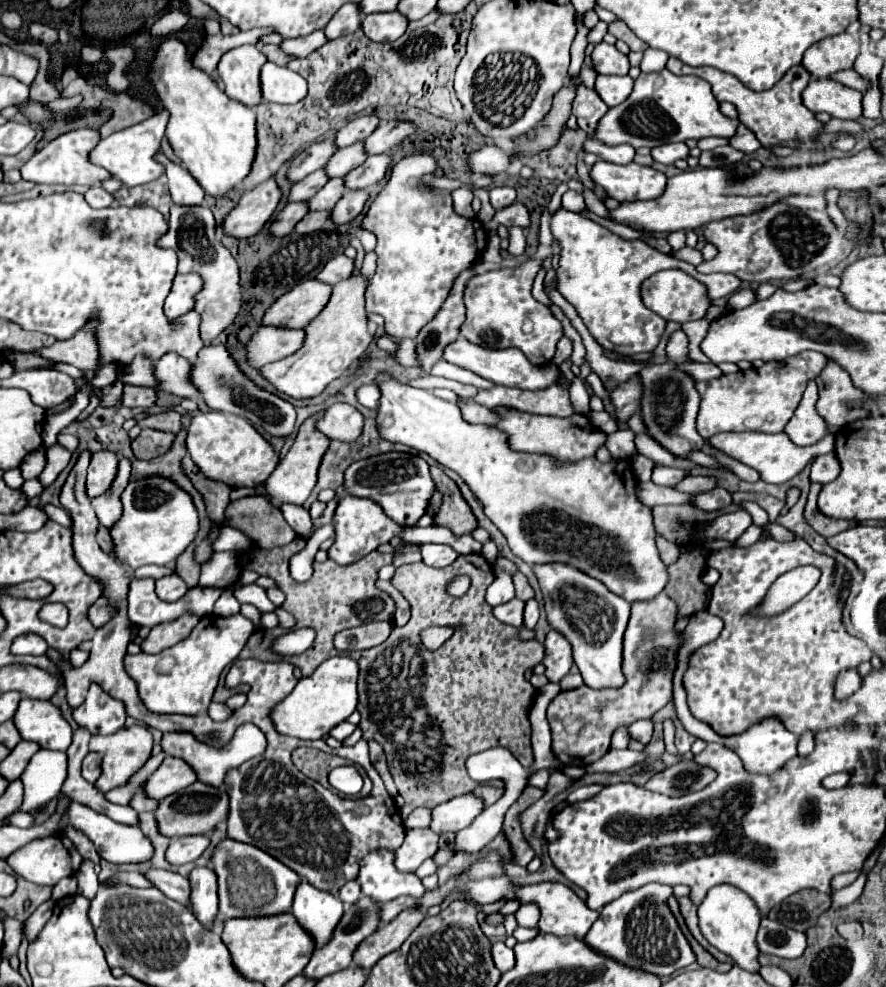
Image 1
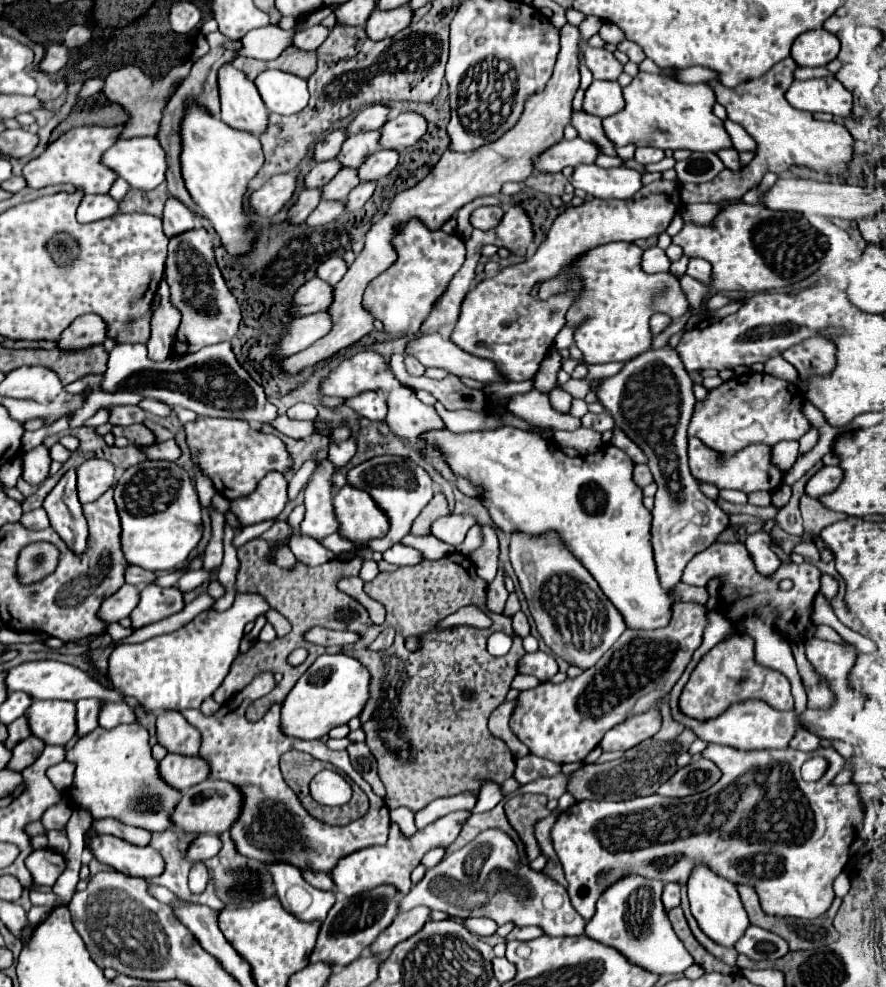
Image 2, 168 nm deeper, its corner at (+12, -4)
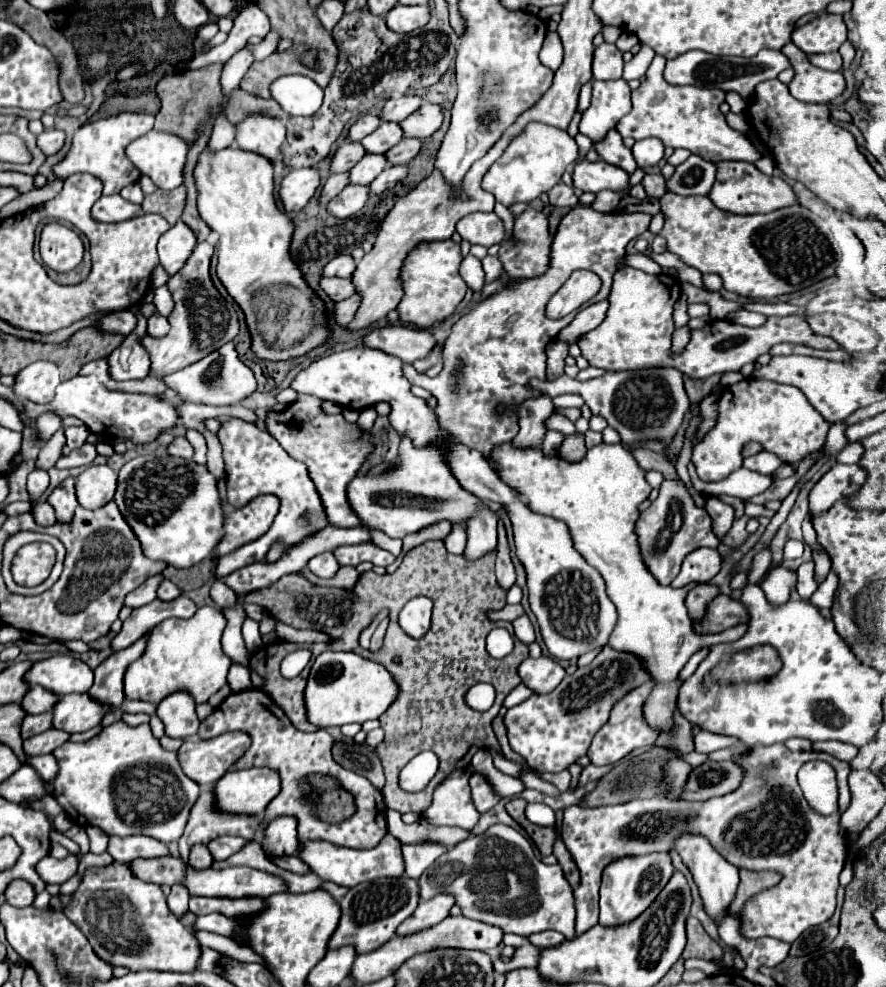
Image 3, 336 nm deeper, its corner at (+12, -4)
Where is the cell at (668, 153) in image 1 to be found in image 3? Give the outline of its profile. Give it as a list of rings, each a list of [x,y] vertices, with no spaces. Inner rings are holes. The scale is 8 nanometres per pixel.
[[[647,138],[647,140],[637,140],[631,150],[633,150],[633,156],[635,156],[637,164],[643,168],[643,166],[659,164],[659,160],[663,158],[665,146],[657,138]]]

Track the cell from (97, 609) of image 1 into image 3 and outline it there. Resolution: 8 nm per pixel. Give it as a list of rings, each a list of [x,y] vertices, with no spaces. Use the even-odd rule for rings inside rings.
[[[157,574],[157,576],[147,578],[147,582],[143,582],[137,590],[133,590],[131,594],[127,594],[125,604],[131,606],[131,608],[139,608],[139,606],[149,604],[151,600],[157,598],[157,588],[159,588],[161,582],[163,582],[163,574]]]

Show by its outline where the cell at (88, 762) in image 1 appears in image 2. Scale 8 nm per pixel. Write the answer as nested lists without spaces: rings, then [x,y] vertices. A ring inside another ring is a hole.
[[[63,760],[63,762],[47,768],[47,778],[51,778],[53,786],[55,786],[59,792],[65,792],[65,790],[71,786],[73,776],[75,776],[75,764],[71,764],[71,762],[67,762],[67,760]]]

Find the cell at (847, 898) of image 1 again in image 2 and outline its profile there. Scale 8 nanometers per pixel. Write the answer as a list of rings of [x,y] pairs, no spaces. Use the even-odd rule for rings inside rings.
[[[841,872],[837,876],[833,888],[835,888],[835,896],[839,896],[839,898],[843,898],[849,892],[849,876],[847,876],[847,872]]]

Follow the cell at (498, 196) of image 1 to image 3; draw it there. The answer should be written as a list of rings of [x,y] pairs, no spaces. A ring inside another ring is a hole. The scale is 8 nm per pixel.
[[[473,212],[457,222],[457,232],[469,244],[481,244],[485,248],[501,244],[505,238],[503,222],[495,212]]]

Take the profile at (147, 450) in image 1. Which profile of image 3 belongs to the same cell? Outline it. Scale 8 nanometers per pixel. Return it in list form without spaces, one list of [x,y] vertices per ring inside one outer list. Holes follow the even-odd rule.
[[[185,436],[175,438],[175,440],[171,442],[171,446],[167,448],[167,452],[169,452],[171,456],[179,456],[179,458],[185,458],[185,460],[191,460],[191,458],[193,458],[193,446],[189,444],[189,440],[187,440]]]

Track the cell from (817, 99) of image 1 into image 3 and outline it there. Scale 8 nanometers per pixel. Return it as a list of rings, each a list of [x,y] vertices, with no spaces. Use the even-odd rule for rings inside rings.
[[[789,42],[781,51],[793,60],[795,78],[789,84],[789,90],[797,100],[829,104],[845,90],[845,78],[841,72],[829,72],[811,66],[793,42]]]

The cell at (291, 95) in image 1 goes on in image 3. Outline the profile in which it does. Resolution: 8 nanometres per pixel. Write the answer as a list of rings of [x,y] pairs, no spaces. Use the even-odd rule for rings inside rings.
[[[301,74],[277,78],[271,94],[291,116],[313,116],[323,102],[323,88]]]

